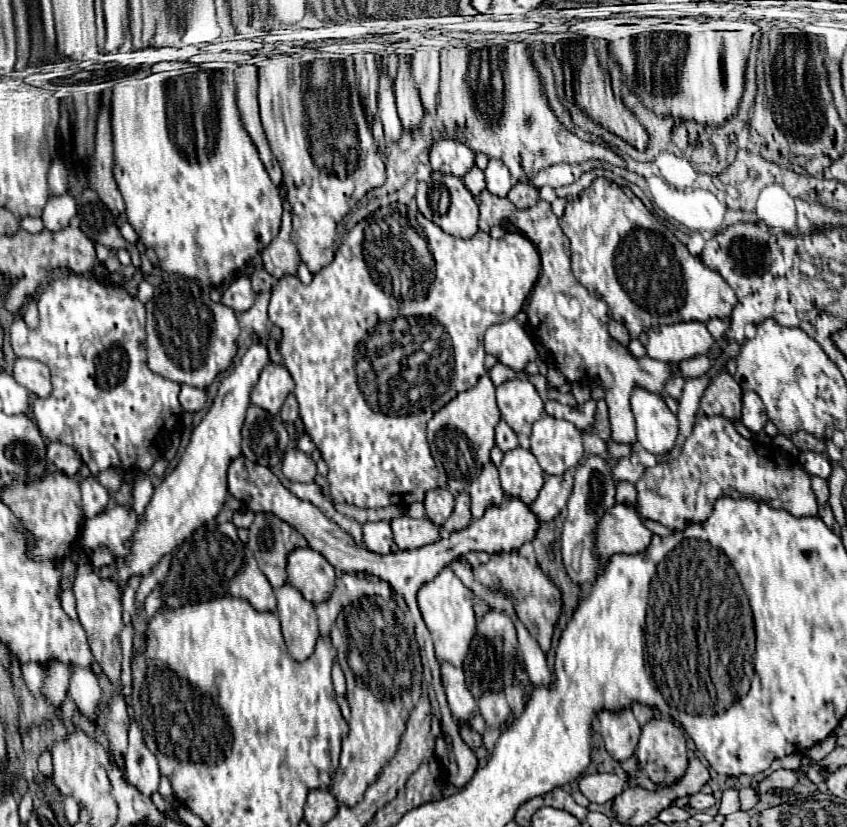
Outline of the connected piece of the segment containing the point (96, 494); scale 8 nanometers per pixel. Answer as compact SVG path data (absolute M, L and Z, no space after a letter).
M86 478L80 484L82 492L82 510L86 518L100 514L108 504L108 492L96 478Z

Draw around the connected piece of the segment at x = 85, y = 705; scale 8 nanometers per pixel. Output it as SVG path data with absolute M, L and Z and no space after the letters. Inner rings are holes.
M70 666L70 668L72 668L72 676L70 676L68 694L76 702L78 710L84 716L94 718L96 710L98 710L100 696L102 696L98 678L90 668L80 668L80 666Z

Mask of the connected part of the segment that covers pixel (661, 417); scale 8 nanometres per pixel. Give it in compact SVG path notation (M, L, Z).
M634 386L630 406L636 420L638 444L652 454L666 454L672 450L678 436L678 422L664 398L656 392Z

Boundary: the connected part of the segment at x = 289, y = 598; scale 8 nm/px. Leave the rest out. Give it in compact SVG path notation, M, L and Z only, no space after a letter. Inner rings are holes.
M284 584L276 590L278 598L278 618L282 622L282 634L288 652L294 660L304 662L316 646L318 640L318 618L312 602L304 600L296 588Z

